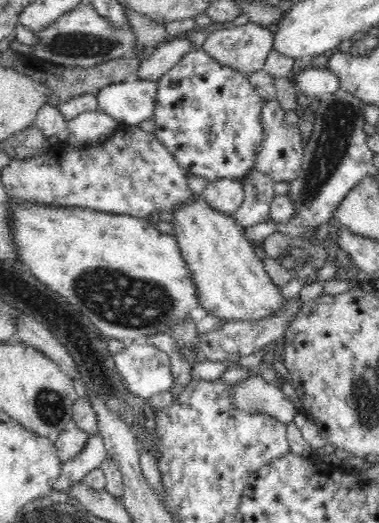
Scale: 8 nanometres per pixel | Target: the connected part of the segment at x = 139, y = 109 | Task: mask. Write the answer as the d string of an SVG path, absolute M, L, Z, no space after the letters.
M131 78L118 84L110 84L95 95L98 108L112 118L130 126L138 126L152 119L156 108L158 83Z

